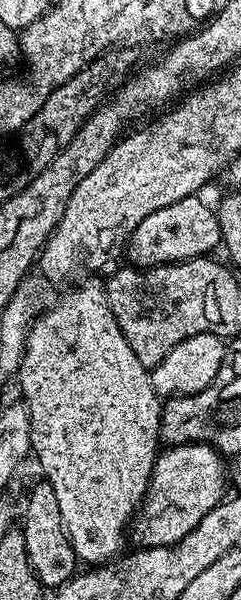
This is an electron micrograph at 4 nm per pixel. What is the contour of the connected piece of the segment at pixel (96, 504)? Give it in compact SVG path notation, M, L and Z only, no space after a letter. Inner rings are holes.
M101 283L86 284L83 288L78 288L75 292L60 297L49 308L50 305L30 325L30 333L26 336L26 353L16 373L16 381L18 380L19 386L22 387L23 398L21 397L21 399L24 401L25 410L30 416L30 447L33 455L35 457L38 455L38 464L42 467L47 482L50 483L47 484L49 491L56 494L56 502L60 505L60 518L66 527L66 533L75 557L81 563L82 560L86 563L83 565L102 566L113 561L123 551L123 549L121 550L122 536L124 540L134 519L134 514L146 496L146 491L150 485L150 475L154 472L154 462L160 455L163 401L154 392L153 384L150 381L151 373L140 362L140 358L136 358L132 346L128 346L128 338L124 338L124 334L112 314L110 303L106 297L106 289Z

